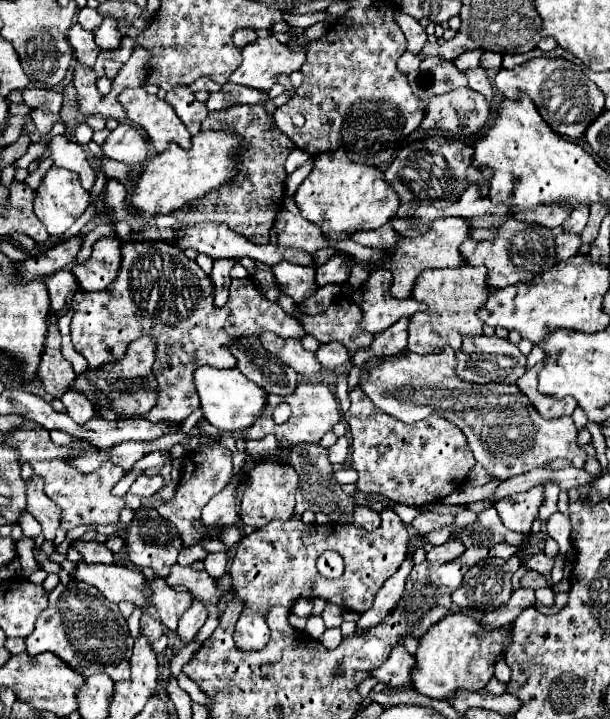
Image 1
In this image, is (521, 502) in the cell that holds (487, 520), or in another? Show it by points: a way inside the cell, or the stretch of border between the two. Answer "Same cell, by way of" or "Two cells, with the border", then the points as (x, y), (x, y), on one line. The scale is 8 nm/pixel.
Two cells, with the border (494, 506), (502, 523), (508, 529), (528, 533)

